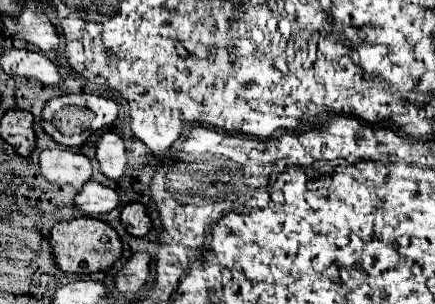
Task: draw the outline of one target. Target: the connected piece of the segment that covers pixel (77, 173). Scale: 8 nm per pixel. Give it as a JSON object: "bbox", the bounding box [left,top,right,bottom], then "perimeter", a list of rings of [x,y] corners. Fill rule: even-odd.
{"bbox":[39,149,91,189],"perimeter":[[[47,149],[39,153],[39,173],[49,183],[69,183],[81,189],[91,179],[91,161],[75,149]]]}

